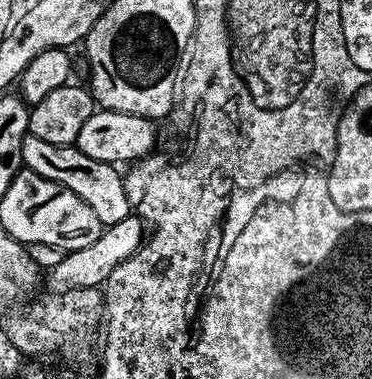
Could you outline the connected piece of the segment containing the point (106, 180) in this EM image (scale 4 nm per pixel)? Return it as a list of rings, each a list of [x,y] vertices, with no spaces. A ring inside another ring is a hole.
[[[27,134],[26,140],[22,142],[22,161],[25,170],[36,173],[48,181],[56,181],[56,185],[64,185],[64,189],[72,189],[72,193],[76,193],[76,197],[80,197],[80,201],[84,201],[84,205],[89,205],[92,213],[100,217],[103,228],[116,225],[116,221],[124,221],[124,217],[132,213],[123,172],[113,163],[96,161],[88,157],[76,145],[48,145],[40,141],[40,137]]]

